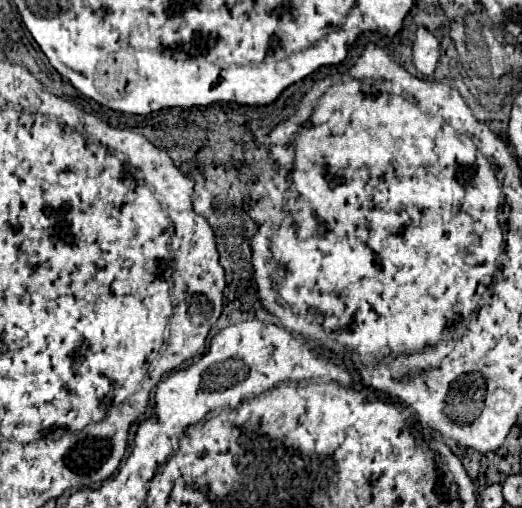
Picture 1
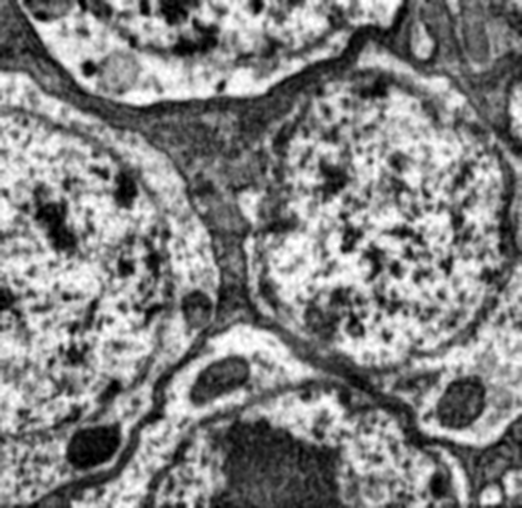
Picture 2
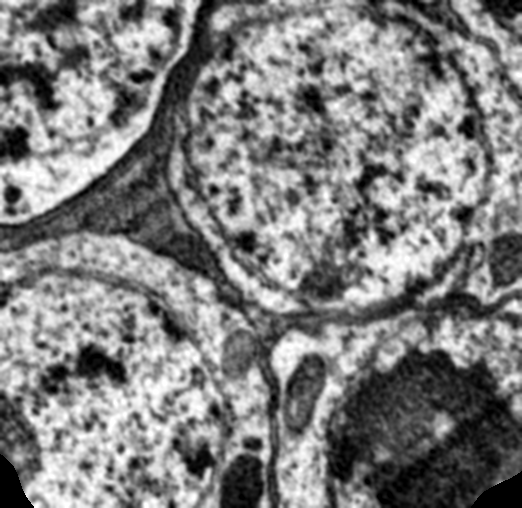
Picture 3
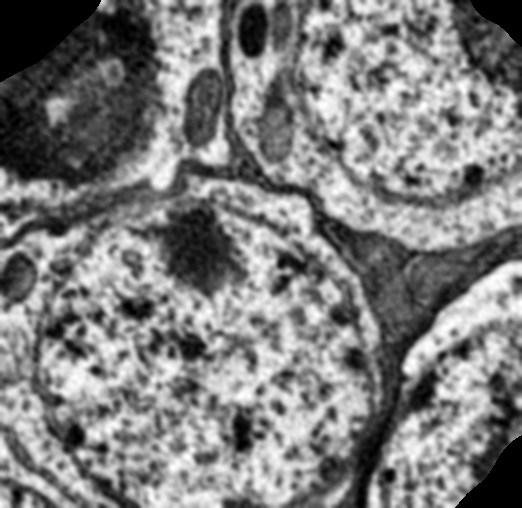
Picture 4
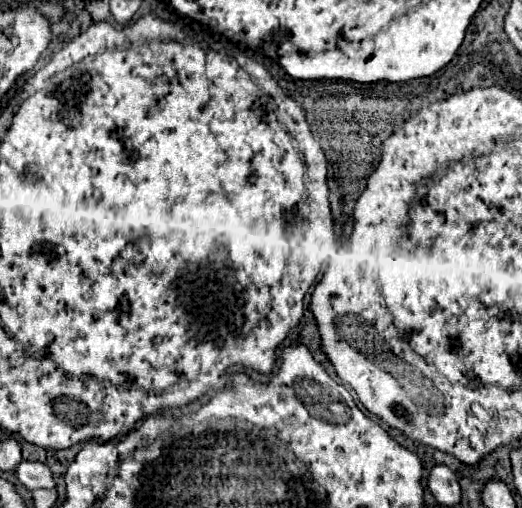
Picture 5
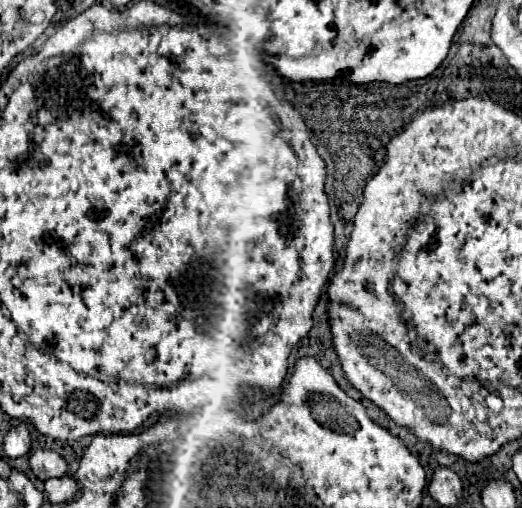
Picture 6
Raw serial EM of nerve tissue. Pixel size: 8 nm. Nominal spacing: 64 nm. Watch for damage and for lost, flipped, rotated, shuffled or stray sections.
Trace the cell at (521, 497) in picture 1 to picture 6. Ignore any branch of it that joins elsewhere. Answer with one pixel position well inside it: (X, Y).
(16, 444)

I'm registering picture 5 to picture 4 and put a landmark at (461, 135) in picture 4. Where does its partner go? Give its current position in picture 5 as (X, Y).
(492, 196)

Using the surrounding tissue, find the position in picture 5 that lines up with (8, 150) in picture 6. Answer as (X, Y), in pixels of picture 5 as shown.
(14, 159)

